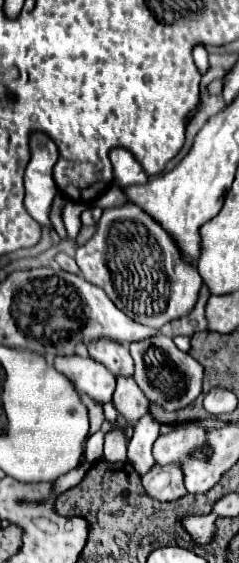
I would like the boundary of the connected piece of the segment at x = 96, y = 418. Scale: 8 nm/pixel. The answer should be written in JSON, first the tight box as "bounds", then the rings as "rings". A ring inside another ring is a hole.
{"bounds":[81,395,105,438],"rings":[[[81,395],[81,399],[83,399],[83,403],[87,405],[87,409],[89,409],[89,422],[90,422],[90,429],[89,438],[92,434],[97,432],[103,421],[105,421],[105,416],[103,413],[103,405],[99,405],[99,403],[95,403],[89,395]]]}

